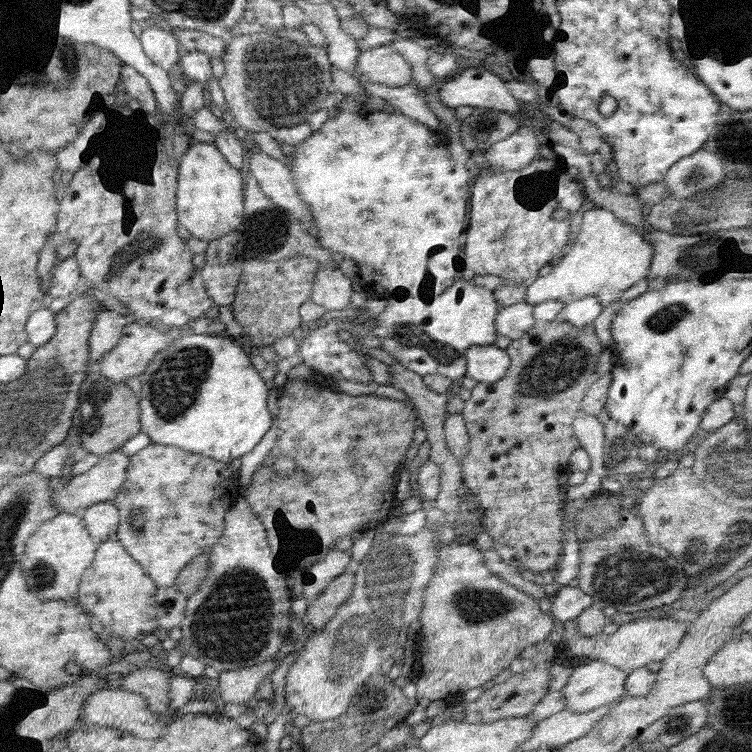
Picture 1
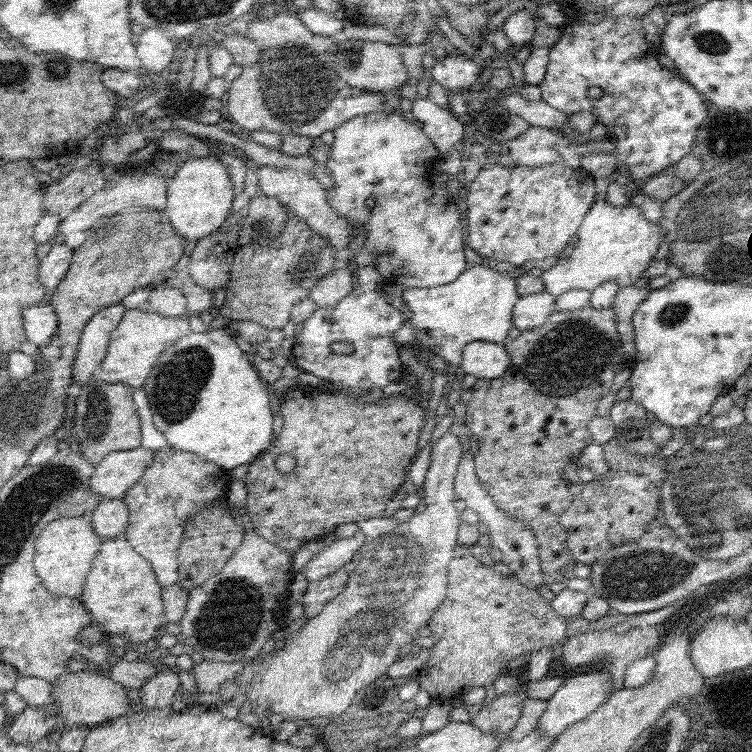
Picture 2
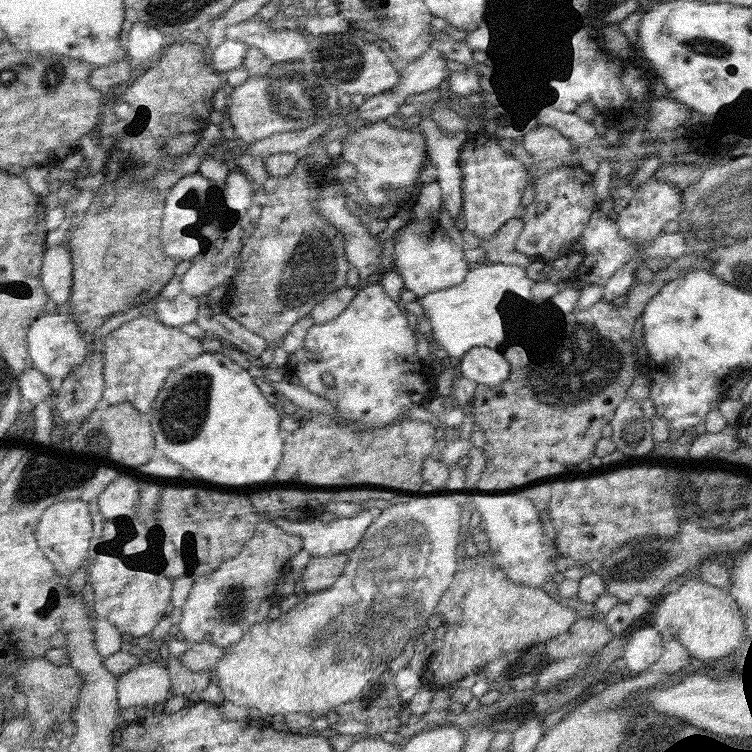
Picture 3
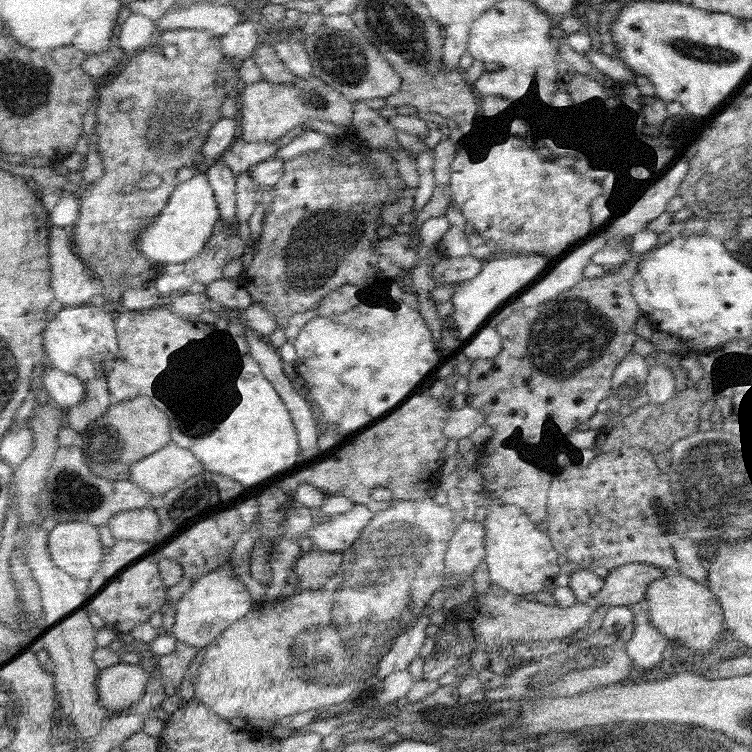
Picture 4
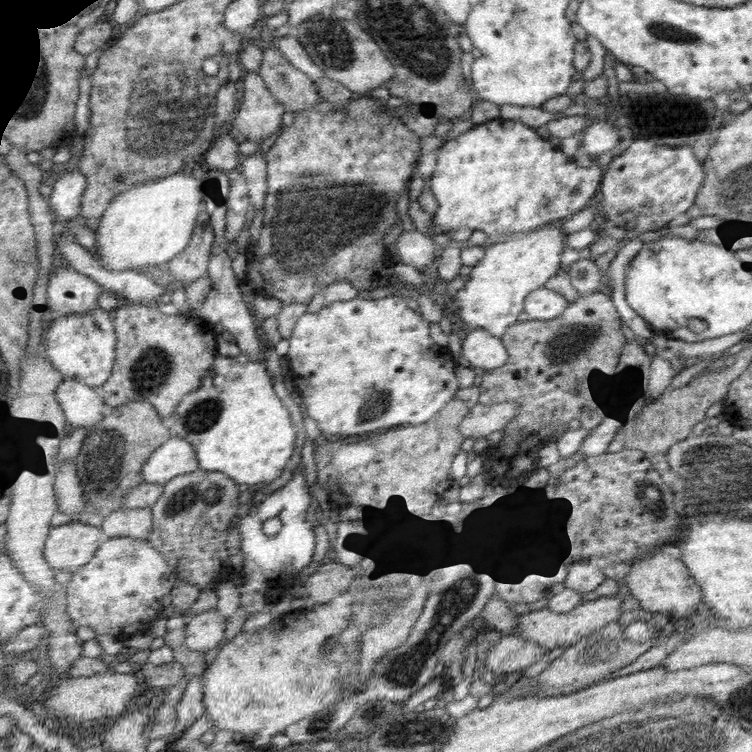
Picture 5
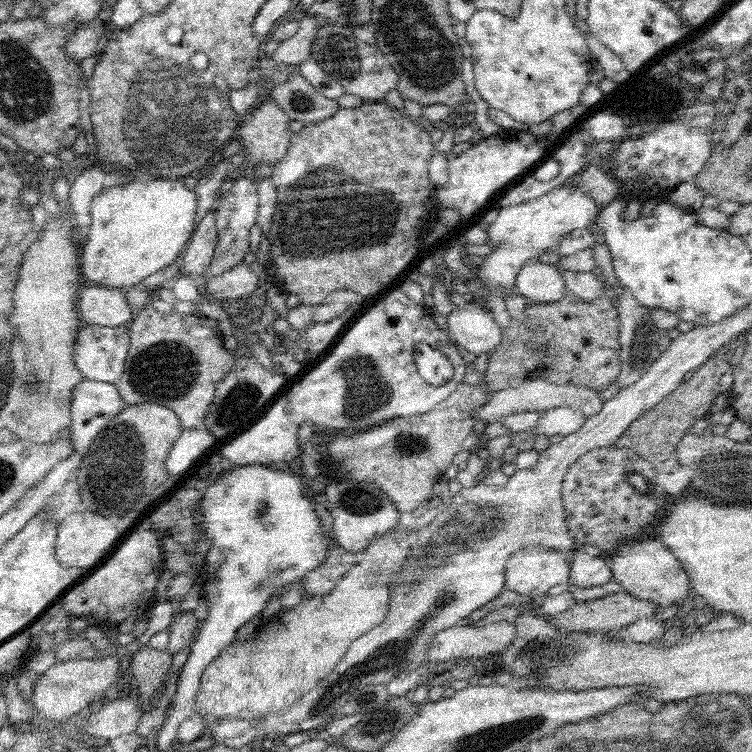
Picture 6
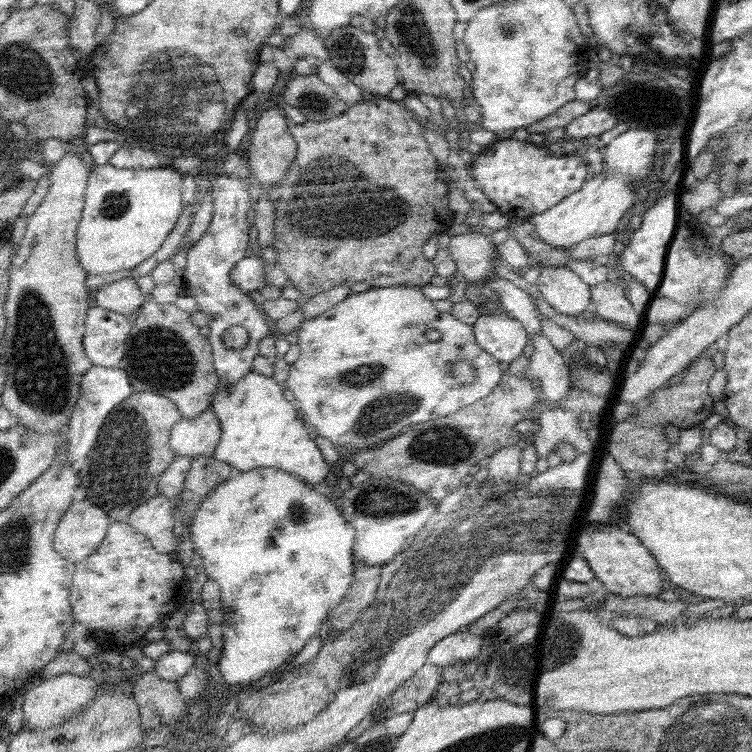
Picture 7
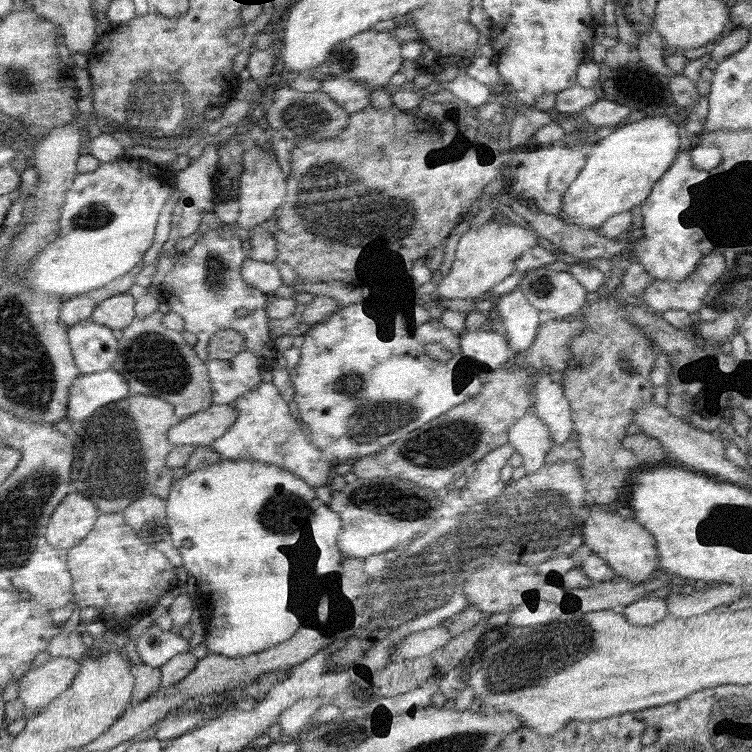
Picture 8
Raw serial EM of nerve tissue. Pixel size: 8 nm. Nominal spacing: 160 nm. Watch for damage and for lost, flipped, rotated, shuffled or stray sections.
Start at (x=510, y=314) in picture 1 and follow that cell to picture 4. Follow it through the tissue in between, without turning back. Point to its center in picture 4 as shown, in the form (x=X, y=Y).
(x=567, y=272)

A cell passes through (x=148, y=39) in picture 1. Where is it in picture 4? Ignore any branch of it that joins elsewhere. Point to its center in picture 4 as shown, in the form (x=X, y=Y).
(x=138, y=31)

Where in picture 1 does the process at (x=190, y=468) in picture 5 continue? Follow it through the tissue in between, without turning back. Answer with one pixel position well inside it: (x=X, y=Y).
(x=101, y=484)

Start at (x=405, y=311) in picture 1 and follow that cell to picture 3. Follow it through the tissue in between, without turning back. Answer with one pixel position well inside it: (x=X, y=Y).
(x=487, y=309)

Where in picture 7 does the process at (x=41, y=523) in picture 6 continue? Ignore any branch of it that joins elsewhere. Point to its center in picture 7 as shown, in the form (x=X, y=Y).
(x=12, y=607)

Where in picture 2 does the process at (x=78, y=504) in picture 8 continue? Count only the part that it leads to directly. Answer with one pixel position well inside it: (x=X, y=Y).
(x=64, y=553)

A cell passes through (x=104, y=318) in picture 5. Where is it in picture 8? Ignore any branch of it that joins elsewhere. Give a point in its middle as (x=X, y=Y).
(x=94, y=345)

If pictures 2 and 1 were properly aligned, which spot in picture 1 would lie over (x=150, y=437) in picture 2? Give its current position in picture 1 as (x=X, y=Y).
(x=149, y=438)

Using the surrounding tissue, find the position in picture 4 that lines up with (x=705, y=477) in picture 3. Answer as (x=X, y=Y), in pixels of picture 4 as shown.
(x=700, y=494)

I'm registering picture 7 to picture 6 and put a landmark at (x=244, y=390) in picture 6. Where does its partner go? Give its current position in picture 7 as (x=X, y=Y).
(x=230, y=379)

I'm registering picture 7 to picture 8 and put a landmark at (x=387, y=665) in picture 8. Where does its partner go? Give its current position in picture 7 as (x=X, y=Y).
(x=396, y=677)

